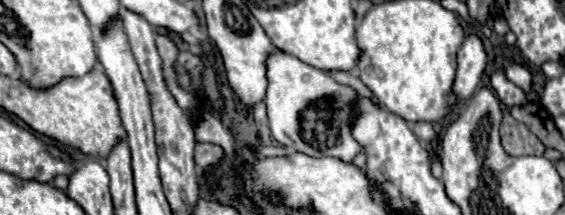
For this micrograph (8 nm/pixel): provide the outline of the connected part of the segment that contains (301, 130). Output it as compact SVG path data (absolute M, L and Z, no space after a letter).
M270 51L266 57L266 107L270 119L270 131L278 143L302 151L312 157L332 155L342 161L352 161L364 147L352 137L356 123L358 91L350 85L338 83L332 75L304 65L298 57L284 51Z

